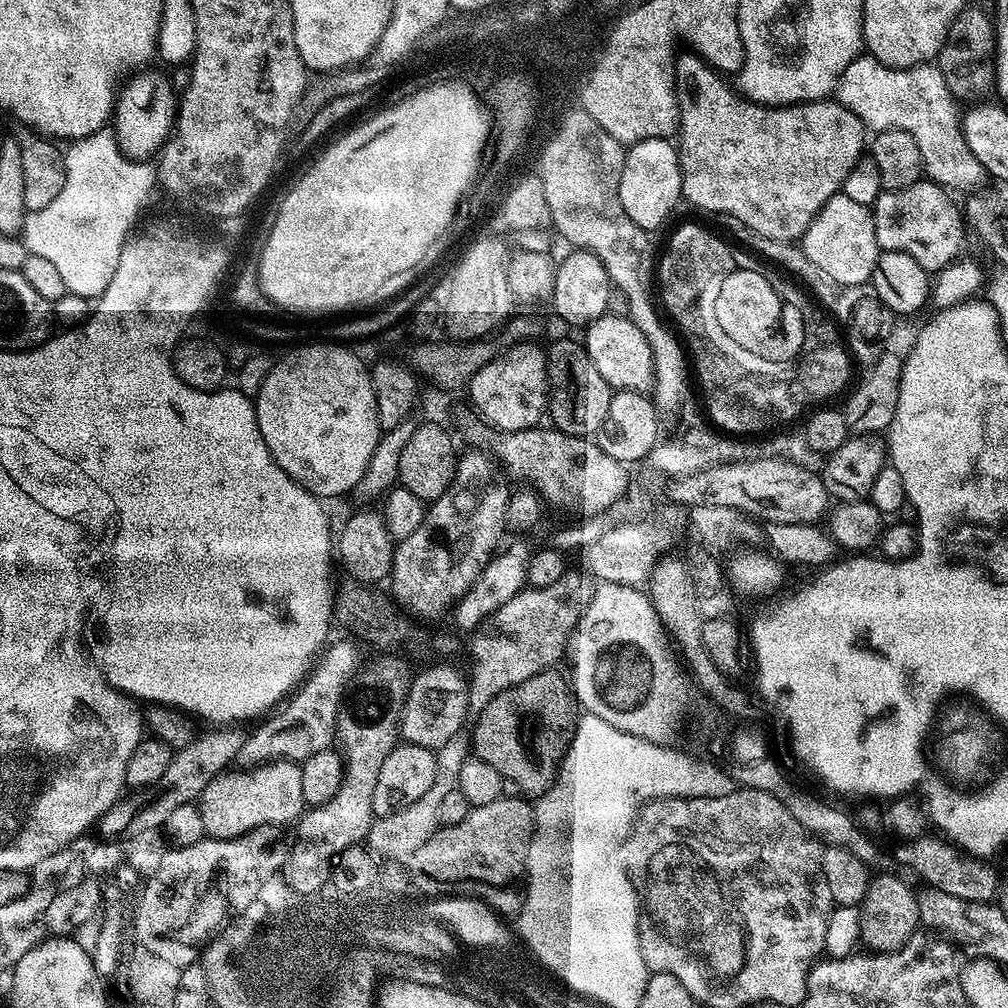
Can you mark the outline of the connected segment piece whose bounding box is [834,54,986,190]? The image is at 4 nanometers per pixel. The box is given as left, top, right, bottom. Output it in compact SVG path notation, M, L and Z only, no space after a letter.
M861 54L842 70L834 98L873 133L893 128L910 134L921 151L923 171L935 184L949 190L972 190L986 180L982 162L978 162L970 146L966 146L961 115L956 114L952 92L935 63L925 62L912 68L887 68L873 56Z

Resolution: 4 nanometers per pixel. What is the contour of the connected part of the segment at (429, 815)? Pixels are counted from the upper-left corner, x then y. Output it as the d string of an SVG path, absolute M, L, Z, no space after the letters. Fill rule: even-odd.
M466 728L460 729L435 753L435 774L432 787L426 790L426 793L422 794L417 802L412 802L410 806L402 807L389 815L373 819L366 841L366 846L373 855L380 857L385 854L386 850L412 851L416 845L426 842L428 838L432 837L441 825L438 818L439 805L447 794L459 789L458 777L461 774L462 766L469 759L471 753L471 731Z

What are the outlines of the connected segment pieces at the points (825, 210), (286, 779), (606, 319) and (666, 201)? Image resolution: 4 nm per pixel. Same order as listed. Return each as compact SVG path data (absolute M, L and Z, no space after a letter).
M837 194L831 196L818 210L802 237L806 258L842 284L866 284L871 281L876 260L881 254L878 238L874 234L874 218L869 205L854 202L854 198Z
M285 758L259 768L227 771L206 786L198 799L198 807L202 814L204 835L214 839L230 840L248 832L264 830L267 824L299 821L306 808L302 798L300 764Z
M603 315L587 325L582 343L587 348L594 366L598 366L598 374L606 378L606 382L614 390L622 392L647 393L653 387L655 366L652 361L650 346L628 316Z
M650 138L631 145L624 153L618 198L622 198L622 210L626 210L633 222L647 233L655 233L655 228L662 227L668 215L675 210L676 203L682 200L682 174L677 145L668 138Z

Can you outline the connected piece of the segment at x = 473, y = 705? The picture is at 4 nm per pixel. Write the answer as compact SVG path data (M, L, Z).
M569 568L561 578L558 578L557 582L540 588L527 587L500 607L489 618L488 623L474 636L477 637L473 644L470 644L474 666L472 676L469 675L468 678L469 715L479 715L492 701L493 696L498 693L515 685L520 685L526 678L532 678L534 674L551 669L555 665L553 663L558 661L560 656L563 657L567 649L568 639L595 593L594 586L593 588L587 586L575 569Z

